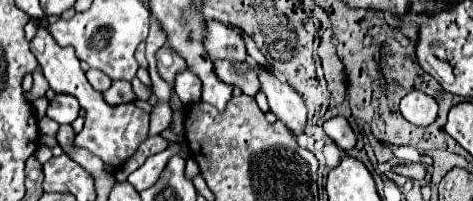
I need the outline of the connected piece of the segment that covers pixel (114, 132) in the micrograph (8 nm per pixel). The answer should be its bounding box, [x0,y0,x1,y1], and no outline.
[29,29,149,169]

